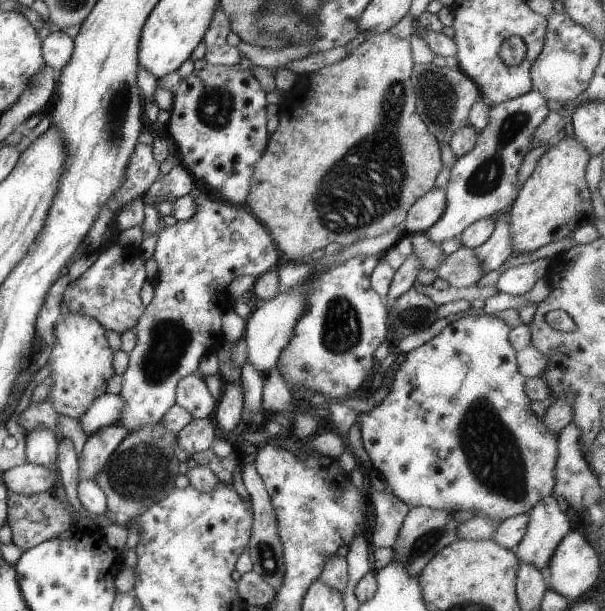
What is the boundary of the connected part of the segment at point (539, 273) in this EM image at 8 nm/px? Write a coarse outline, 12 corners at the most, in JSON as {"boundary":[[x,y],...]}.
{"boundary":[[550,258],[500,273],[498,292],[521,295],[545,277]]}

